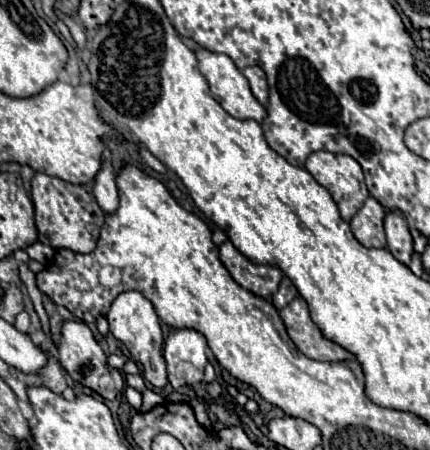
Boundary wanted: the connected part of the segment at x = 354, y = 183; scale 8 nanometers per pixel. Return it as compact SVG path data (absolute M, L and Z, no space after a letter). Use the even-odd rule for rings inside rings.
M327 150L313 152L307 158L305 168L319 184L323 184L331 192L345 222L353 218L353 214L369 196L359 162L347 154L333 154Z

